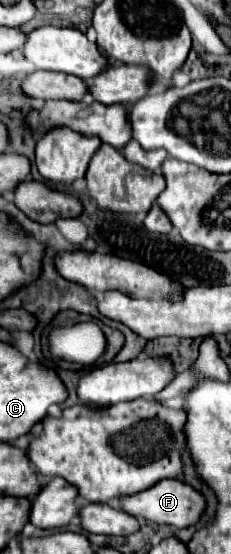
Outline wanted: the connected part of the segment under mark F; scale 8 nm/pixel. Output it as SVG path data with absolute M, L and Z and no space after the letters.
M162 479L142 493L134 493L130 497L120 497L118 503L120 503L122 511L126 511L138 519L146 519L156 525L166 523L166 525L174 525L178 529L184 529L184 527L196 523L202 509L204 509L202 495L178 479Z

